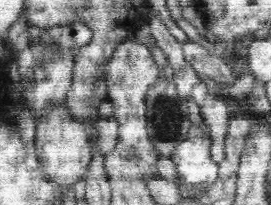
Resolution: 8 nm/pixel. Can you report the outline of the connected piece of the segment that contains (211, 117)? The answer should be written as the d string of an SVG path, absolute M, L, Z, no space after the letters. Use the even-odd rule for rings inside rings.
M205 79L194 83L191 99L198 104L201 117L205 121L210 142L210 157L217 164L225 156L224 143L228 131L227 102L215 95L215 90L206 86Z

